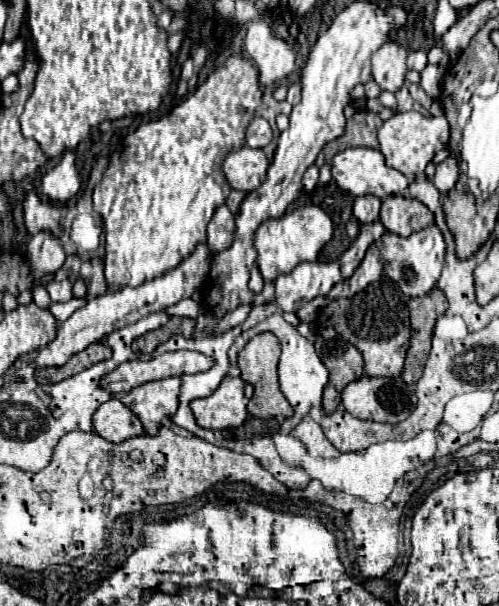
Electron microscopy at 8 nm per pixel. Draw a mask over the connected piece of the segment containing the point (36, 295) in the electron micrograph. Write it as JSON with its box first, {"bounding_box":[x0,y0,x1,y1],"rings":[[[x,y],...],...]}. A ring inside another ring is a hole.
{"bounding_box":[33,286,51,308],"rings":[[[35,286],[33,288],[33,302],[39,308],[49,308],[51,306],[51,298],[49,298],[49,294],[47,294],[47,290],[43,286]]]}

